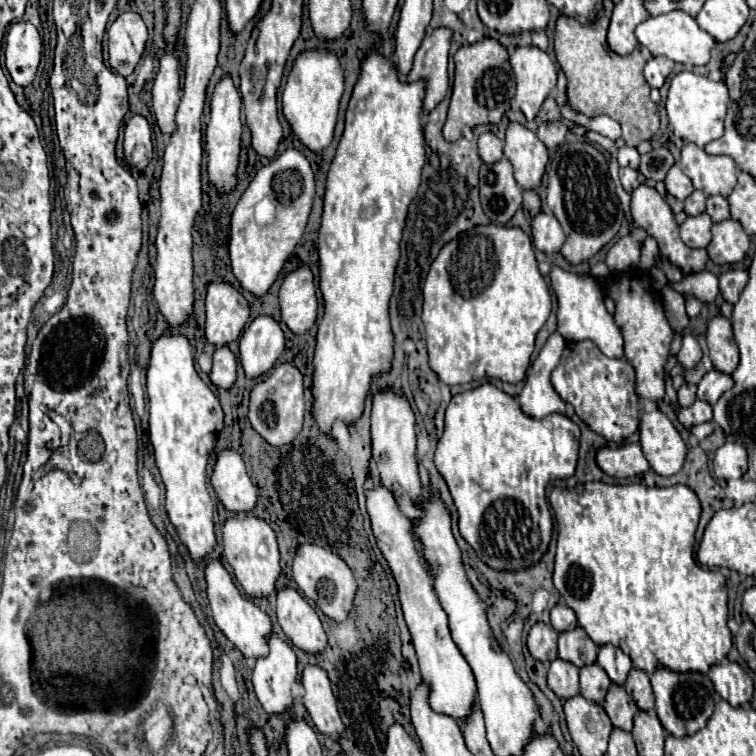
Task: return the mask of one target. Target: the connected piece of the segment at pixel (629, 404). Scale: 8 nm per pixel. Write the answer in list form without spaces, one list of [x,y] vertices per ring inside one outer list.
[[[590,340],[568,342],[560,364],[552,372],[552,386],[564,402],[570,402],[576,414],[600,436],[622,444],[638,430],[640,404],[634,390],[634,368],[624,358],[604,356]]]

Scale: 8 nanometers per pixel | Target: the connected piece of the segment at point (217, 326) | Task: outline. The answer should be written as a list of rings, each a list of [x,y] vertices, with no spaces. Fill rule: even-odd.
[[[212,282],[206,294],[206,340],[226,346],[236,340],[250,318],[246,298],[228,282]]]

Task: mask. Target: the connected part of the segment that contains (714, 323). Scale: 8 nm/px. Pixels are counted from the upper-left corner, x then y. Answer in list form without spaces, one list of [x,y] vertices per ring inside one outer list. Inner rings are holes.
[[[716,316],[708,322],[706,342],[710,350],[710,360],[714,364],[714,370],[732,374],[738,366],[738,346],[734,342],[732,334],[732,322],[724,316]]]

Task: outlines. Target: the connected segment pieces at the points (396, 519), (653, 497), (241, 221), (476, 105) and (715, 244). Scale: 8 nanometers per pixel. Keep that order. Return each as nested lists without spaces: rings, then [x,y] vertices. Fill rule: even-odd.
[[[368,474],[366,482],[364,482],[364,494],[366,494],[366,508],[368,508],[370,522],[372,522],[372,532],[374,532],[376,544],[378,544],[382,556],[386,558],[386,562],[392,570],[392,576],[396,580],[396,586],[398,586],[400,606],[402,606],[404,620],[412,634],[412,642],[414,642],[416,656],[420,662],[422,680],[432,690],[428,702],[436,712],[448,714],[462,724],[474,704],[476,680],[474,680],[472,668],[468,666],[468,662],[464,660],[464,656],[460,654],[458,646],[454,644],[454,640],[450,636],[448,616],[442,610],[438,596],[432,588],[432,578],[420,560],[420,554],[416,548],[416,538],[412,532],[412,522],[402,514],[394,494],[388,488],[384,488],[372,474]]]
[[[588,482],[588,484],[576,484],[574,488],[554,488],[550,494],[550,506],[554,508],[554,516],[558,522],[558,544],[556,544],[556,562],[554,562],[554,586],[560,592],[566,606],[570,606],[576,612],[578,624],[586,630],[586,634],[598,644],[614,644],[622,650],[628,648],[628,654],[636,668],[644,670],[646,674],[652,674],[658,664],[664,664],[666,668],[674,672],[688,672],[696,670],[706,674],[712,664],[726,658],[728,650],[732,648],[732,634],[726,626],[728,618],[728,590],[726,580],[720,572],[704,570],[694,562],[694,534],[700,520],[700,500],[692,488],[686,484],[676,484],[668,488],[648,488],[644,484],[606,484],[606,482]]]
[[[286,148],[278,158],[272,158],[270,164],[262,166],[246,192],[242,194],[240,202],[236,204],[236,210],[232,214],[232,226],[230,226],[230,260],[232,270],[238,282],[244,290],[252,292],[254,296],[264,296],[276,276],[280,274],[282,266],[294,252],[296,244],[300,242],[306,220],[312,208],[314,198],[314,172],[310,168],[310,162],[306,156],[296,148]],[[272,198],[276,206],[274,222],[268,226],[260,226],[254,218],[254,206],[264,200]]]
[[[484,38],[480,42],[460,46],[454,54],[454,62],[454,90],[450,98],[448,118],[444,124],[444,138],[448,142],[456,142],[462,136],[464,126],[474,128],[480,124],[498,124],[504,112],[510,108],[510,100],[516,92],[516,78],[508,62],[508,52],[494,38]]]
[[[724,220],[712,226],[712,242],[708,244],[708,256],[714,264],[736,264],[750,248],[750,236],[736,220]]]

